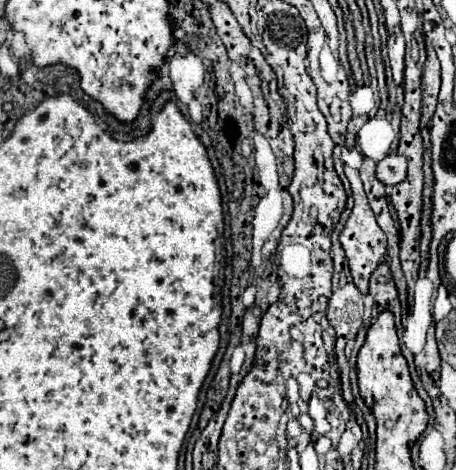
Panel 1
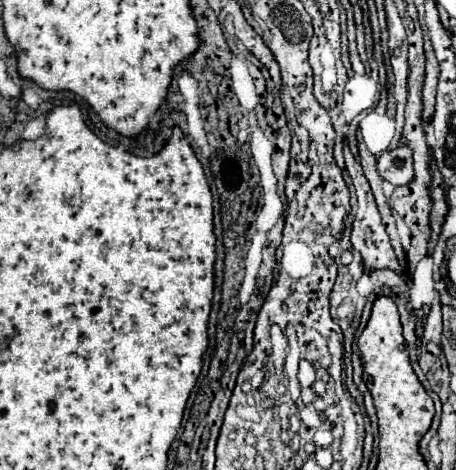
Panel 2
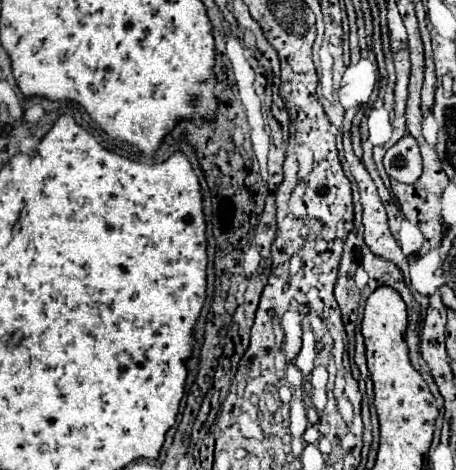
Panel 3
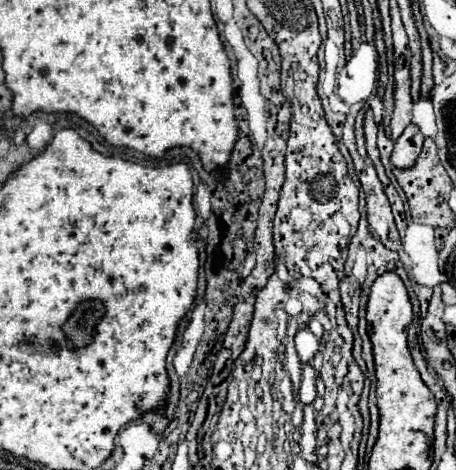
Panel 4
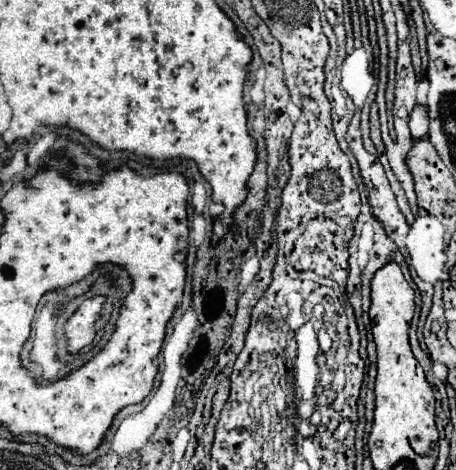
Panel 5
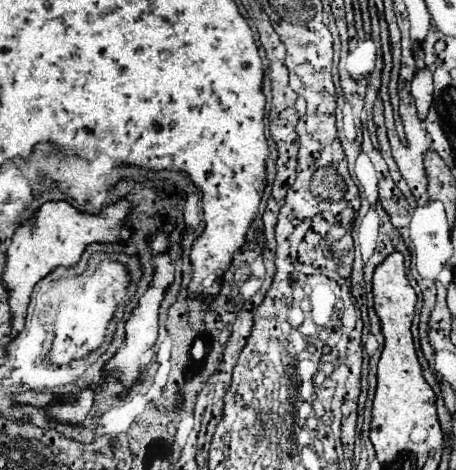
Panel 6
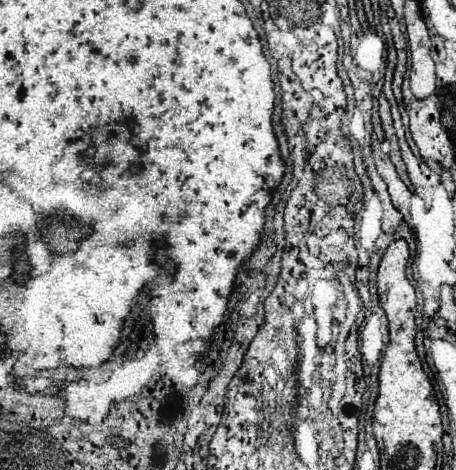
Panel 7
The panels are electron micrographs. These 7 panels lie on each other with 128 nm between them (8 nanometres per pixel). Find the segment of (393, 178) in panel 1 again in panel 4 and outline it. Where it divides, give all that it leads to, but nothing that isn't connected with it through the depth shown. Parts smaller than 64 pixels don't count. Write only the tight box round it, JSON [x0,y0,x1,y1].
[390,124,424,168]

